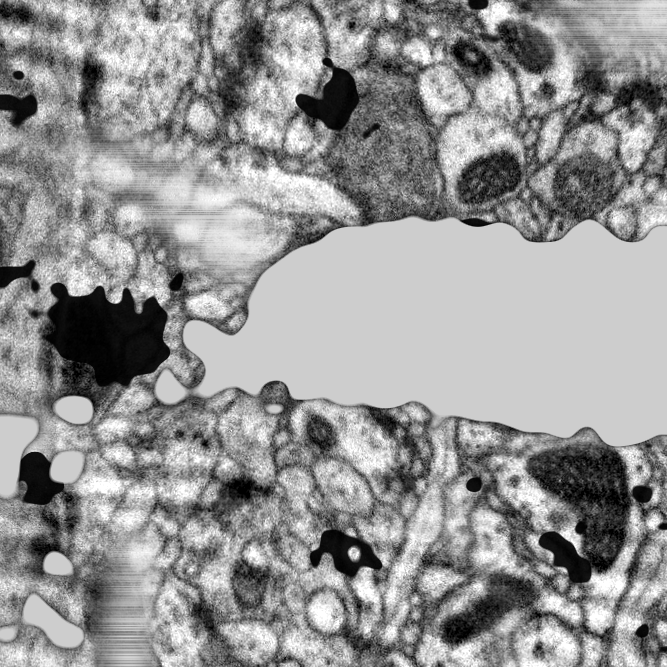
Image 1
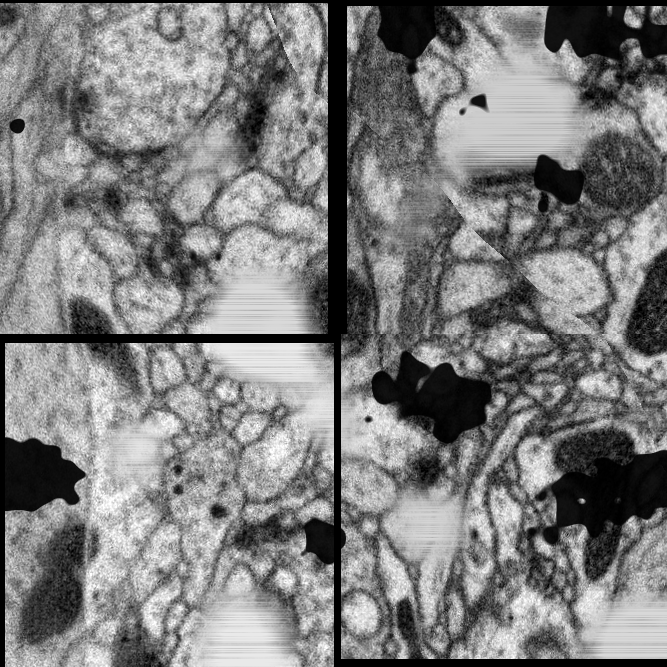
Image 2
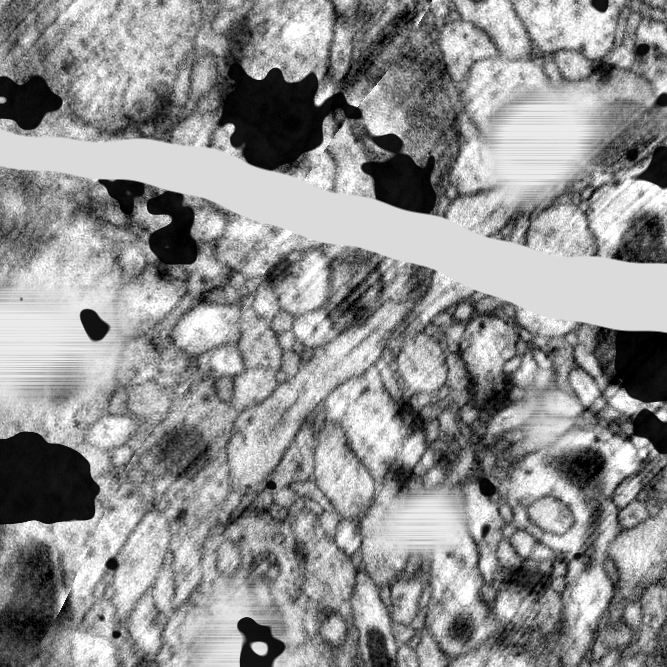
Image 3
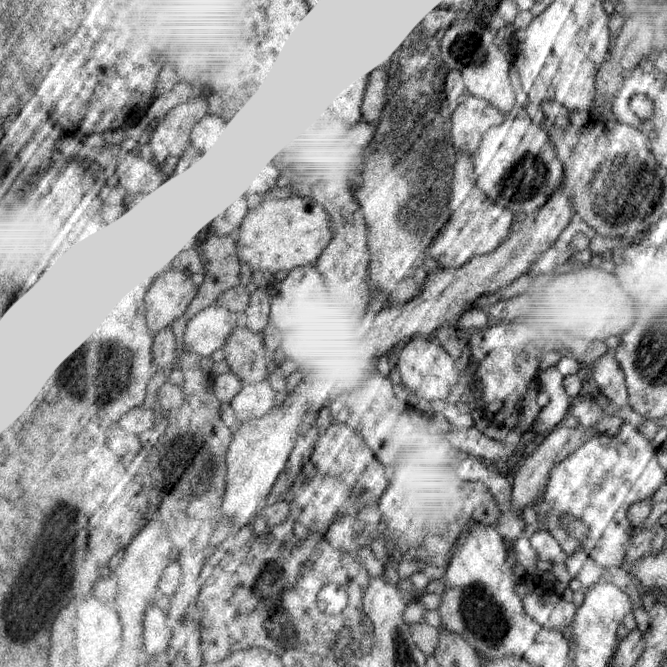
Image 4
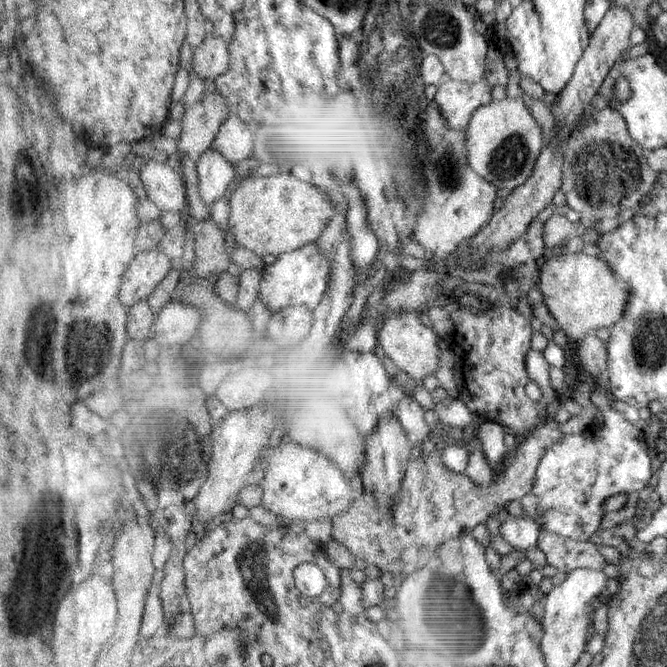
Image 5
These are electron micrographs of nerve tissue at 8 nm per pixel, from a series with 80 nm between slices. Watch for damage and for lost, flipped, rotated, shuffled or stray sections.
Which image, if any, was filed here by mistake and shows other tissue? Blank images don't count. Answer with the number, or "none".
none

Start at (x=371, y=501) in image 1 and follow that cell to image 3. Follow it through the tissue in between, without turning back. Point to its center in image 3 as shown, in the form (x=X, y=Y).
(x=350, y=488)

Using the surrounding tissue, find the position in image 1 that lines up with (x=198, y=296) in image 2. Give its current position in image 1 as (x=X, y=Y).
(x=195, y=276)

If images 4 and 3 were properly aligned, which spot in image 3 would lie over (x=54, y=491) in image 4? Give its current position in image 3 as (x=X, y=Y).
(x=22, y=527)

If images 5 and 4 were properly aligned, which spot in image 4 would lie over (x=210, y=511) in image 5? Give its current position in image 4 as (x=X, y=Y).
(x=227, y=534)

